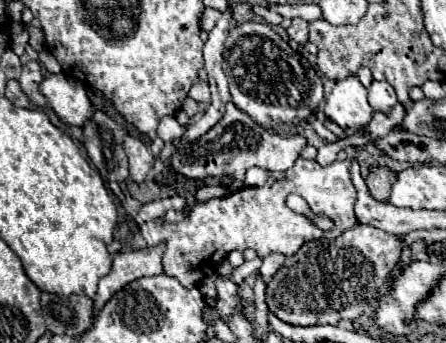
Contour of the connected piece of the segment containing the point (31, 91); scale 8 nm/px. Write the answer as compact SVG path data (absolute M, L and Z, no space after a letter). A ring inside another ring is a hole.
M28 61L22 69L22 77L18 79L22 85L22 91L28 95L28 99L32 101L32 105L36 107L44 107L46 105L46 97L40 93L40 83L42 83L42 69L38 65L38 61Z

